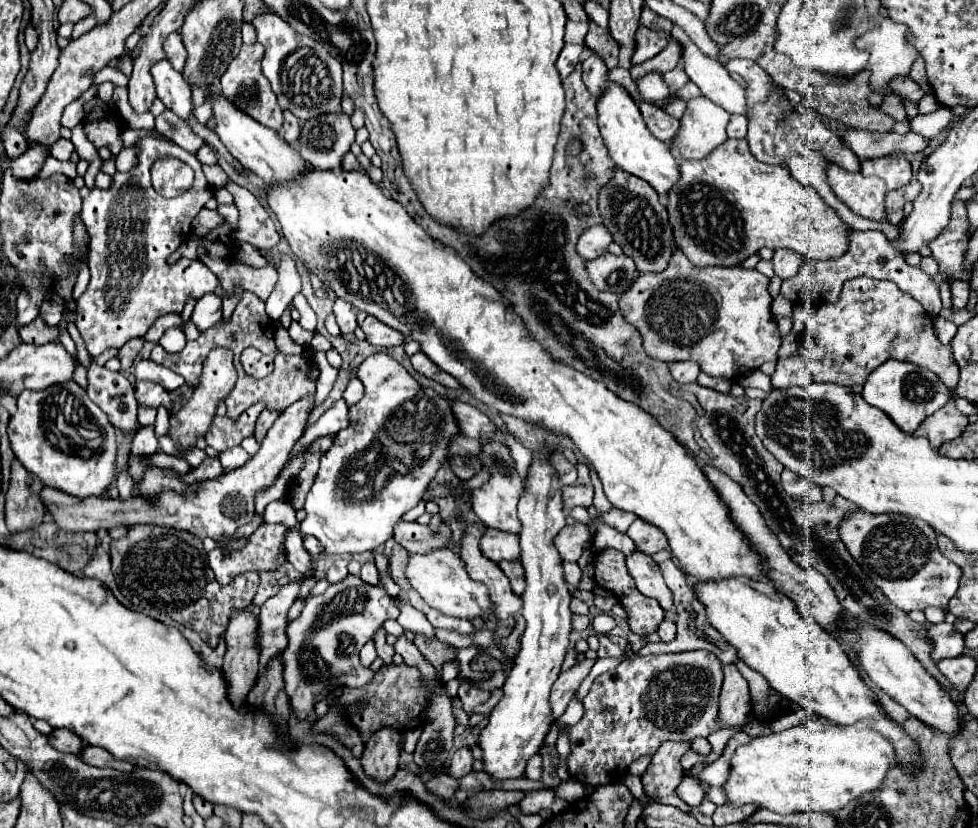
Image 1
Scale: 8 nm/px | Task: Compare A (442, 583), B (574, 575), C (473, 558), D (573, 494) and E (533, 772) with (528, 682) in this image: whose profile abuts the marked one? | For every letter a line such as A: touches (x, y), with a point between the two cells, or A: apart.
A: apart
B: touches (564, 574)
C: touches (521, 602)
D: touches (562, 501)
E: touches (528, 761)

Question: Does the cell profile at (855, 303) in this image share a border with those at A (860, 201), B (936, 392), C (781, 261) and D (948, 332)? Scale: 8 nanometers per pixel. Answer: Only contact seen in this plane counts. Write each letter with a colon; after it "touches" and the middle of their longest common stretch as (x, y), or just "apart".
A: apart
B: touches (911, 362)
C: apart
D: touches (937, 336)

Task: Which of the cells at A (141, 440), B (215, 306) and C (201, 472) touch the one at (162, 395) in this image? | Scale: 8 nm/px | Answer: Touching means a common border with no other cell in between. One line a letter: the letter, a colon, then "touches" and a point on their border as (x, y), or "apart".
A: apart
B: apart
C: apart

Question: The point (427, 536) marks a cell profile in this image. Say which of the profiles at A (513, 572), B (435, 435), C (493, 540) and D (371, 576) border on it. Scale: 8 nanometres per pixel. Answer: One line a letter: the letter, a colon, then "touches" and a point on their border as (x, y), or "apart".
A: apart
B: touches (393, 527)
C: apart
D: apart

